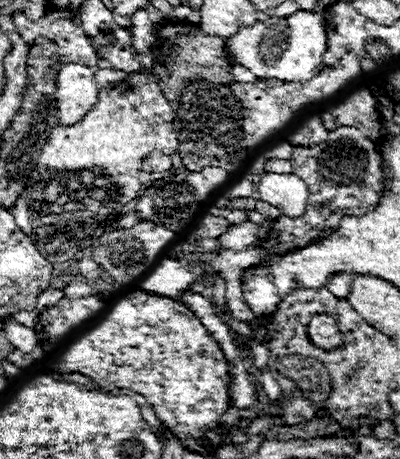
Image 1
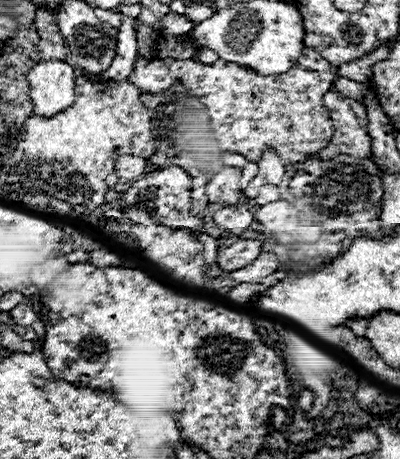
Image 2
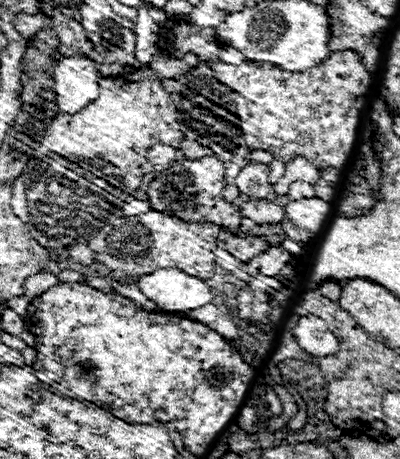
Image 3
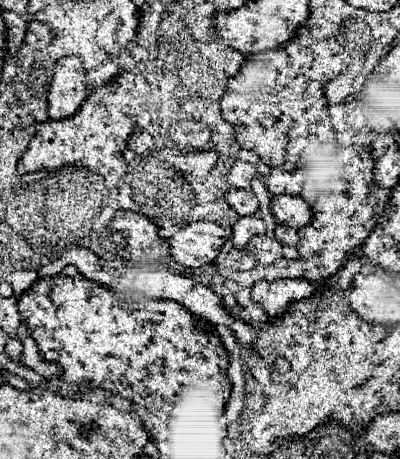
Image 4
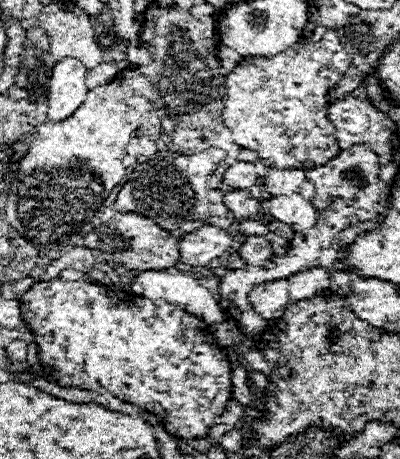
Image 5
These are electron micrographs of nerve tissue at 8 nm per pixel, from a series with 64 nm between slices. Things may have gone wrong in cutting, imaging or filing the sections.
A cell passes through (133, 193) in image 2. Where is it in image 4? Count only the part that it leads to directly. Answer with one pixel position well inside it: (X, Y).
(167, 189)

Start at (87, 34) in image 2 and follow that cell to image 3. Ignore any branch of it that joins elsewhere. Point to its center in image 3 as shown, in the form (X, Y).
(113, 36)

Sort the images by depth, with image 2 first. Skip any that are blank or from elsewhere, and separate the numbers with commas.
2, 3, 1, 5, 4

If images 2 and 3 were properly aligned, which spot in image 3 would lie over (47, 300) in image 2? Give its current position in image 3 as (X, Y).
(37, 312)

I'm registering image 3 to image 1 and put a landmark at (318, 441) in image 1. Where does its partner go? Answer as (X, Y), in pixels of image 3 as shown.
(315, 444)

